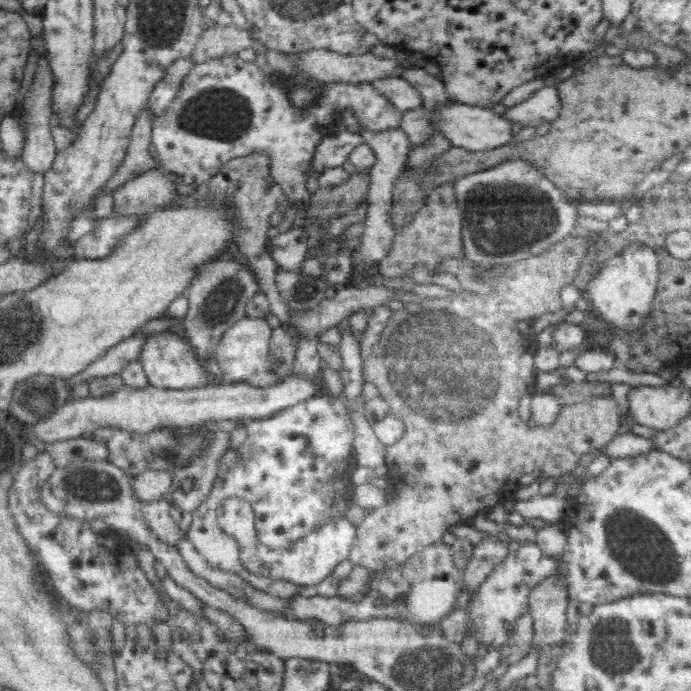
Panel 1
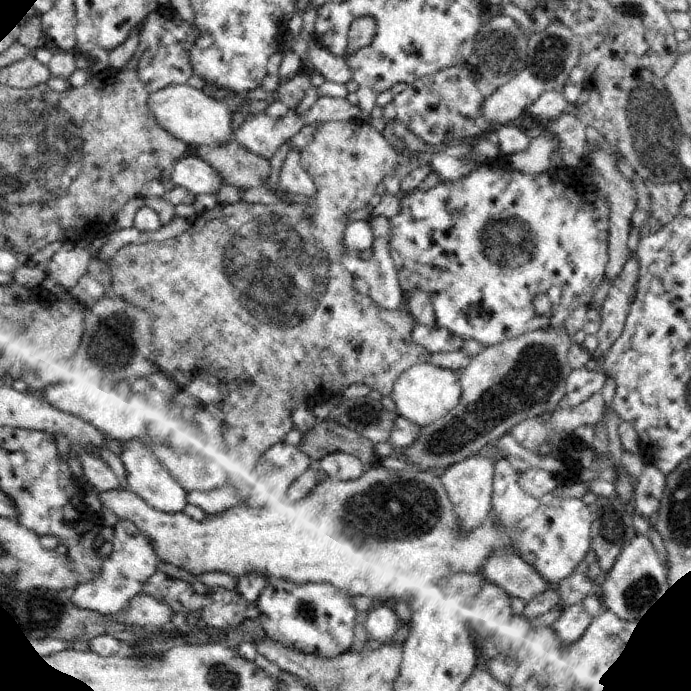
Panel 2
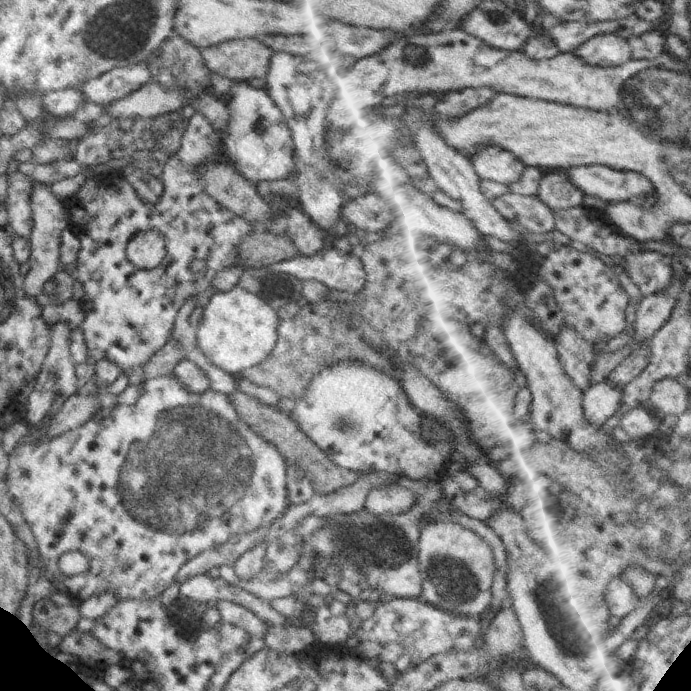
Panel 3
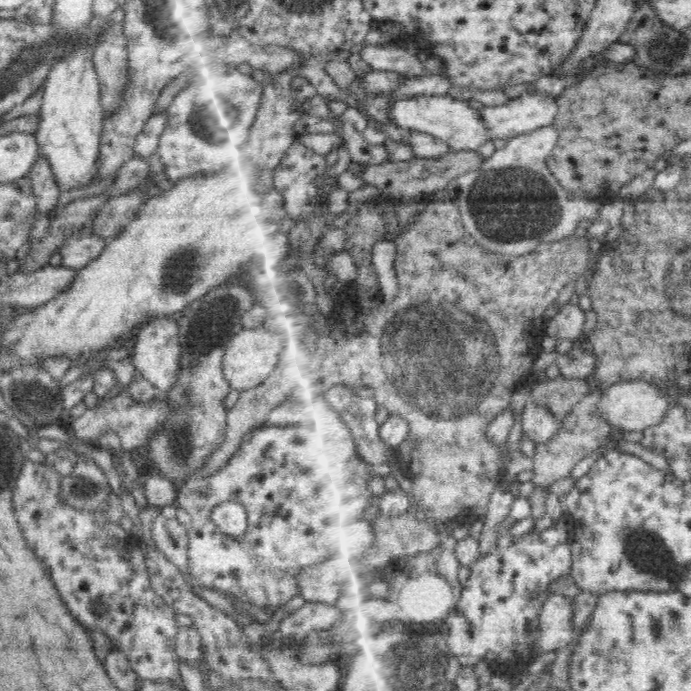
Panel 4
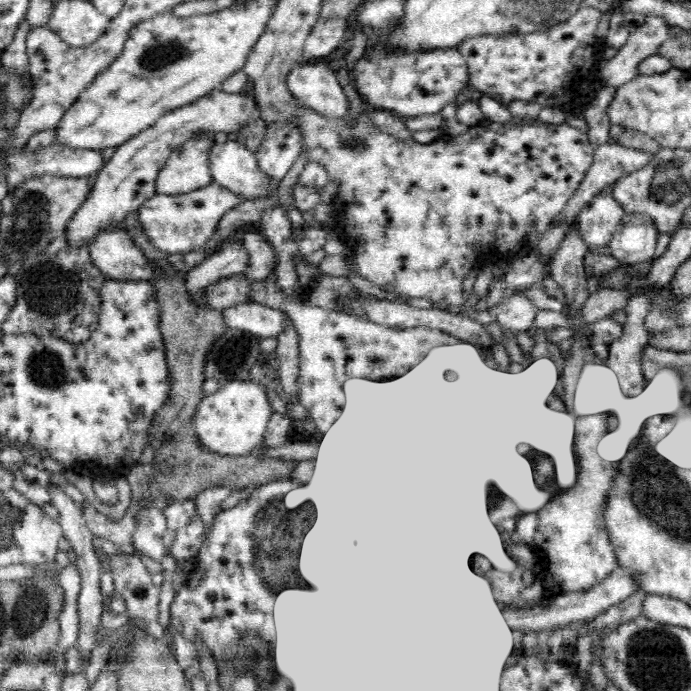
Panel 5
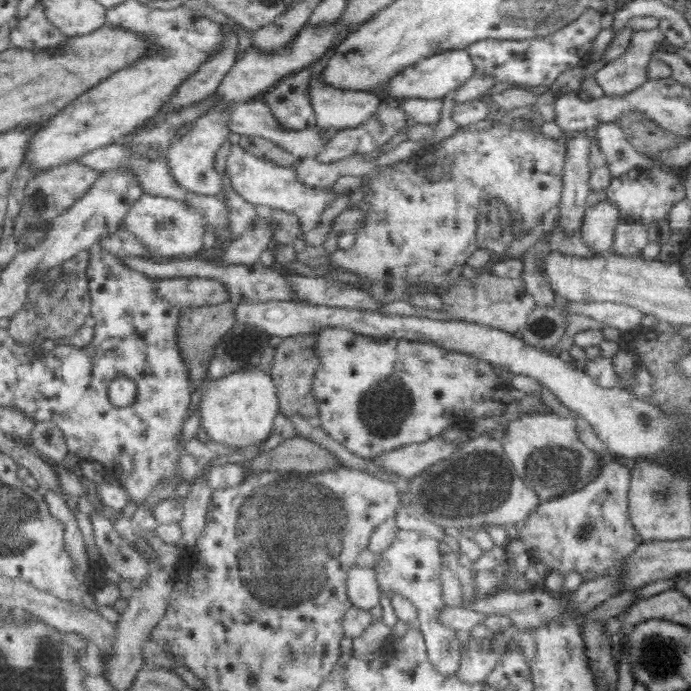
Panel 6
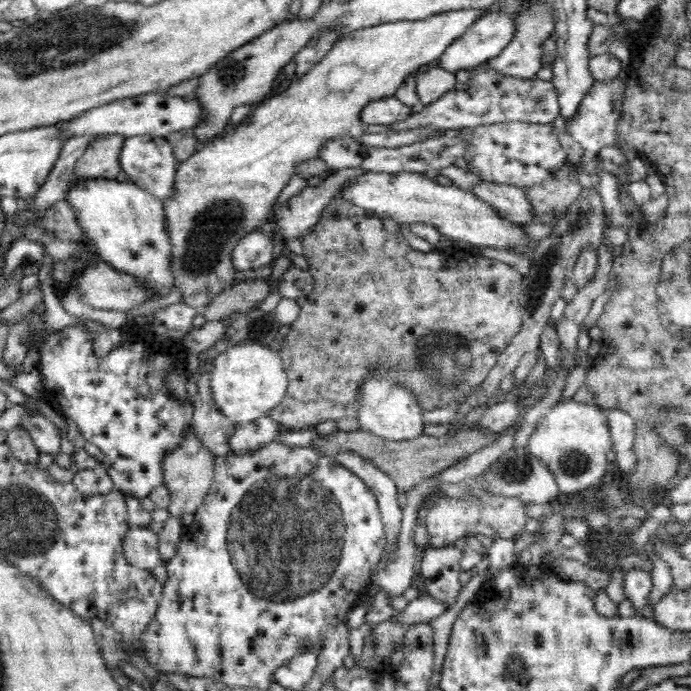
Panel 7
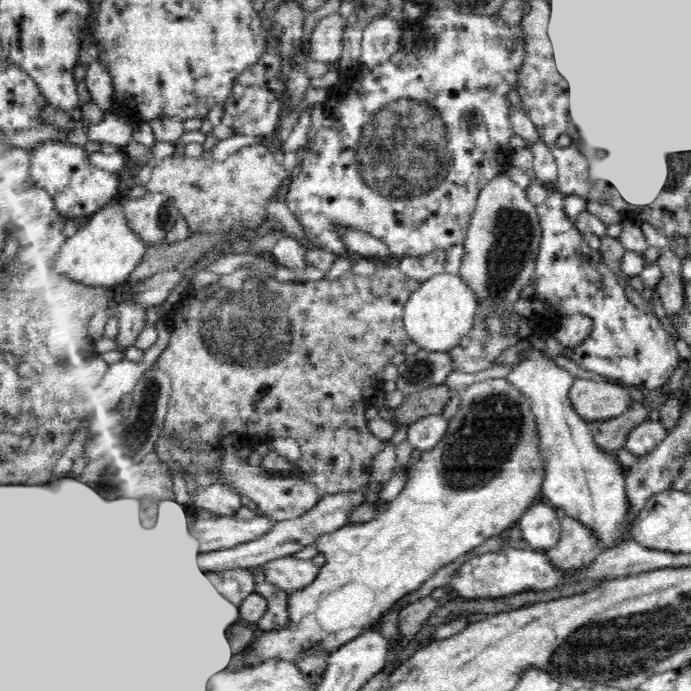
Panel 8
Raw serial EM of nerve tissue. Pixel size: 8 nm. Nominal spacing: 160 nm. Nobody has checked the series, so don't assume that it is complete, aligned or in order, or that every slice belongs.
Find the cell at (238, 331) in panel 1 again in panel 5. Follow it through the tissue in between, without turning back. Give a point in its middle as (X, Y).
(234, 421)

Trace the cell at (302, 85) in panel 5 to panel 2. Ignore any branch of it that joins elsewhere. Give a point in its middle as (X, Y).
(147, 478)

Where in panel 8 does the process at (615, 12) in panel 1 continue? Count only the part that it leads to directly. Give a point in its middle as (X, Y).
(285, 537)

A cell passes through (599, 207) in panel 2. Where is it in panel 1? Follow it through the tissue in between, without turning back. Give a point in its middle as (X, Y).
(296, 469)

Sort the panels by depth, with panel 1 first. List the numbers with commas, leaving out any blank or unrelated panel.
1, 4, 2, 8, 7, 3, 6, 5

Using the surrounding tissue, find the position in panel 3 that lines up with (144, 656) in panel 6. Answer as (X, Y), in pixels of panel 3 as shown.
(0, 477)

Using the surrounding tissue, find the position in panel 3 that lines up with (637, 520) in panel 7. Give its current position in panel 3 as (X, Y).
(474, 667)

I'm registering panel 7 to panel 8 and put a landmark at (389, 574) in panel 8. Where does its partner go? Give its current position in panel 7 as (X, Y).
(297, 111)

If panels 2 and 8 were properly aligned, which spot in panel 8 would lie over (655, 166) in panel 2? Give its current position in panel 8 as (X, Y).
(469, 1)

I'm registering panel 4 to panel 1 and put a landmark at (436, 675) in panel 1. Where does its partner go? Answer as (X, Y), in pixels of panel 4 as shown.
(434, 670)

